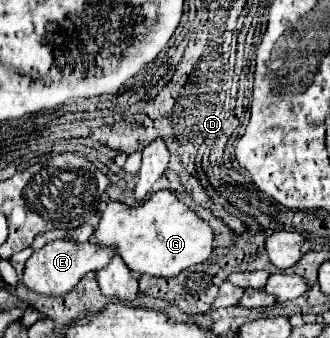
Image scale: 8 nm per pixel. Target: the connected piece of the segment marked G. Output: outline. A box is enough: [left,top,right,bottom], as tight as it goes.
[94,188,214,278]

